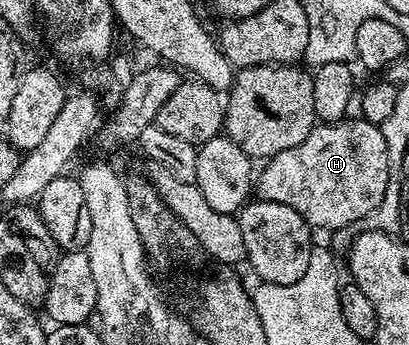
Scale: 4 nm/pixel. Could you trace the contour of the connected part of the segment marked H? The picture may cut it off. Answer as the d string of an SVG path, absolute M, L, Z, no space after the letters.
M351 119L316 123L305 142L270 157L257 172L258 199L293 206L315 230L347 230L370 212L378 213L385 190L393 183L387 143L380 125Z

